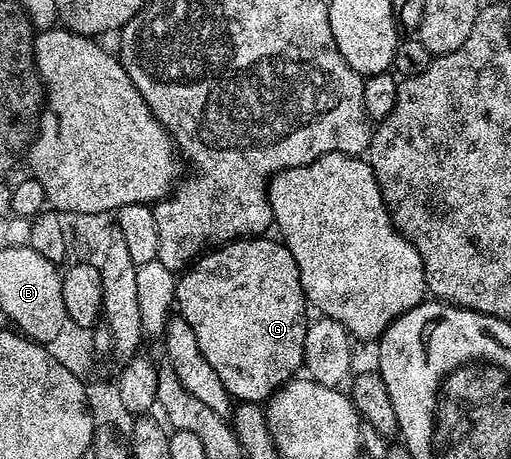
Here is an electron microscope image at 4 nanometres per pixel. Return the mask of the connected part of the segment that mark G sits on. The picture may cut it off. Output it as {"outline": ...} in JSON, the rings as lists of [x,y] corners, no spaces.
{"outline":[[[268,235],[245,237],[239,241],[230,241],[226,245],[221,245],[219,249],[205,253],[195,264],[183,270],[175,282],[174,305],[178,310],[179,316],[184,317],[186,323],[190,323],[190,327],[194,331],[194,339],[198,339],[198,347],[206,359],[206,363],[210,363],[210,367],[214,367],[214,371],[218,375],[218,379],[222,379],[222,383],[226,387],[229,397],[235,399],[237,402],[267,402],[268,398],[284,382],[292,380],[294,375],[301,372],[304,363],[304,336],[308,330],[308,325],[306,324],[306,320],[304,321],[306,298],[304,288],[300,282],[300,269],[296,266],[294,255],[288,250],[288,246],[284,244],[283,240],[275,239],[276,241],[271,241],[270,238],[271,236]]]}

